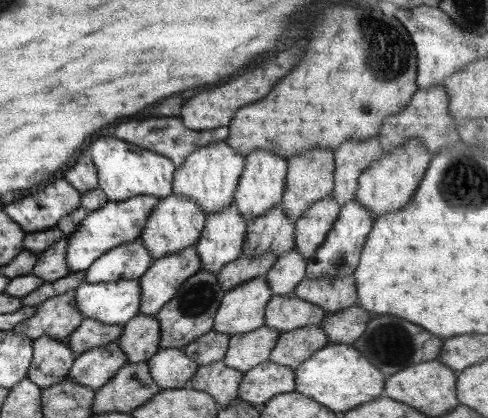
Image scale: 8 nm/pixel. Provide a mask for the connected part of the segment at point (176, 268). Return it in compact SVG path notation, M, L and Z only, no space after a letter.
M195 246L152 260L138 284L141 290L139 314L154 316L188 277L201 269Z

